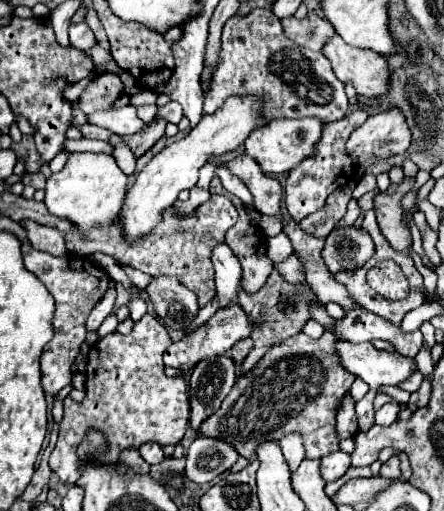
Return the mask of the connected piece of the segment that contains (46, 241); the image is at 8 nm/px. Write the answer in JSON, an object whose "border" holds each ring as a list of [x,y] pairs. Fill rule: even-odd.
{"border":[[[21,221],[21,225],[27,229],[29,241],[33,243],[35,249],[47,251],[47,253],[57,255],[57,257],[67,255],[65,241],[63,241],[63,237],[57,233],[57,229],[43,227],[43,225],[37,225],[37,223],[33,223],[33,221]]]}

